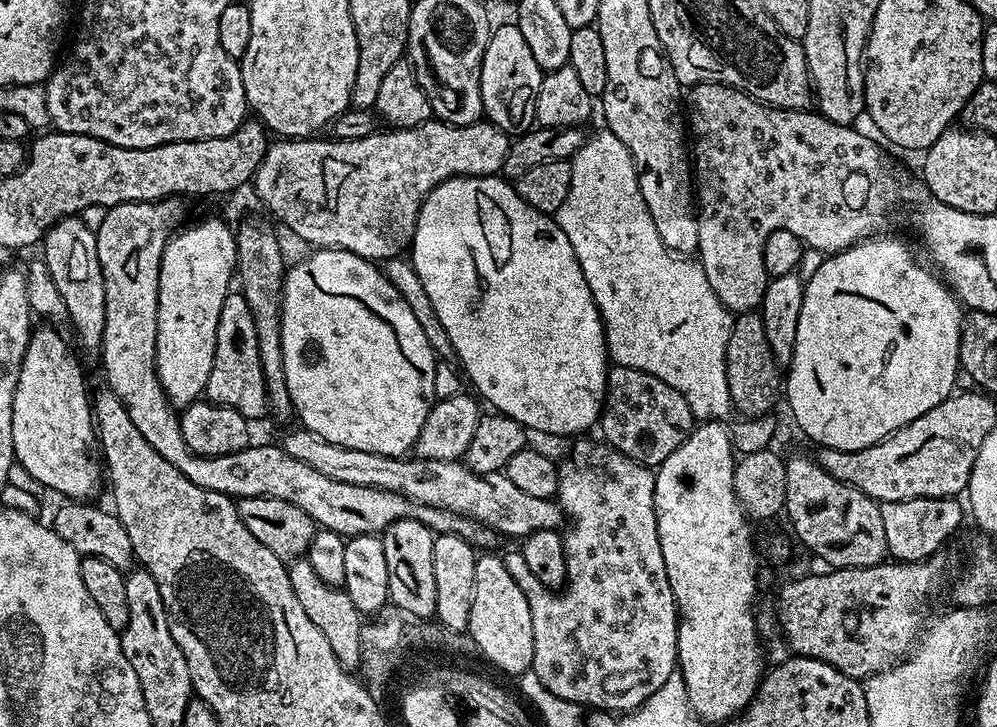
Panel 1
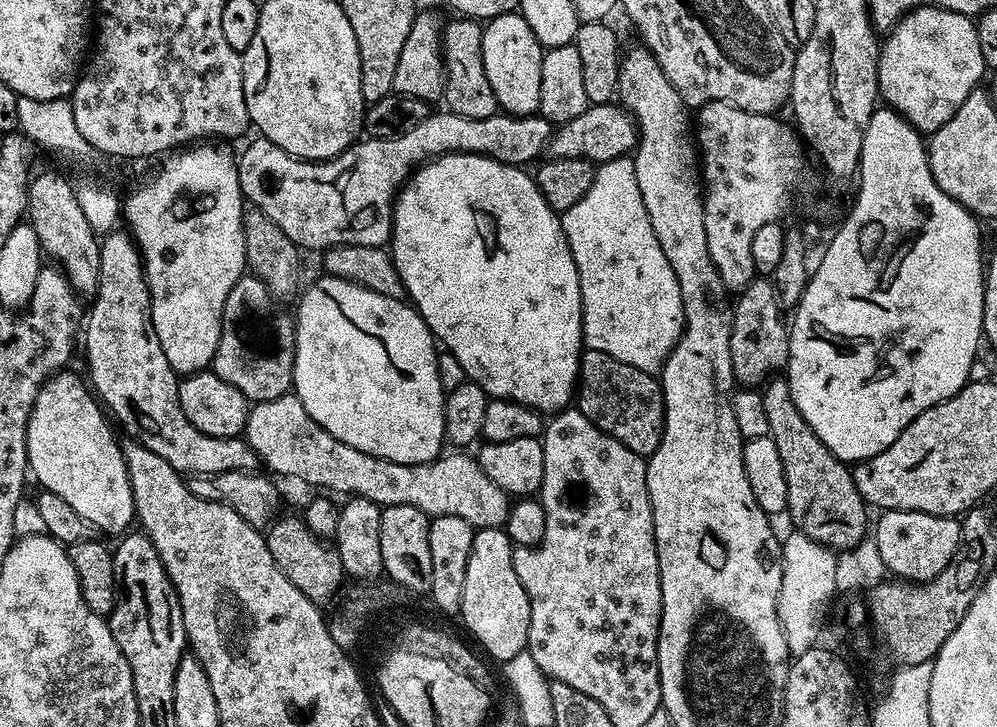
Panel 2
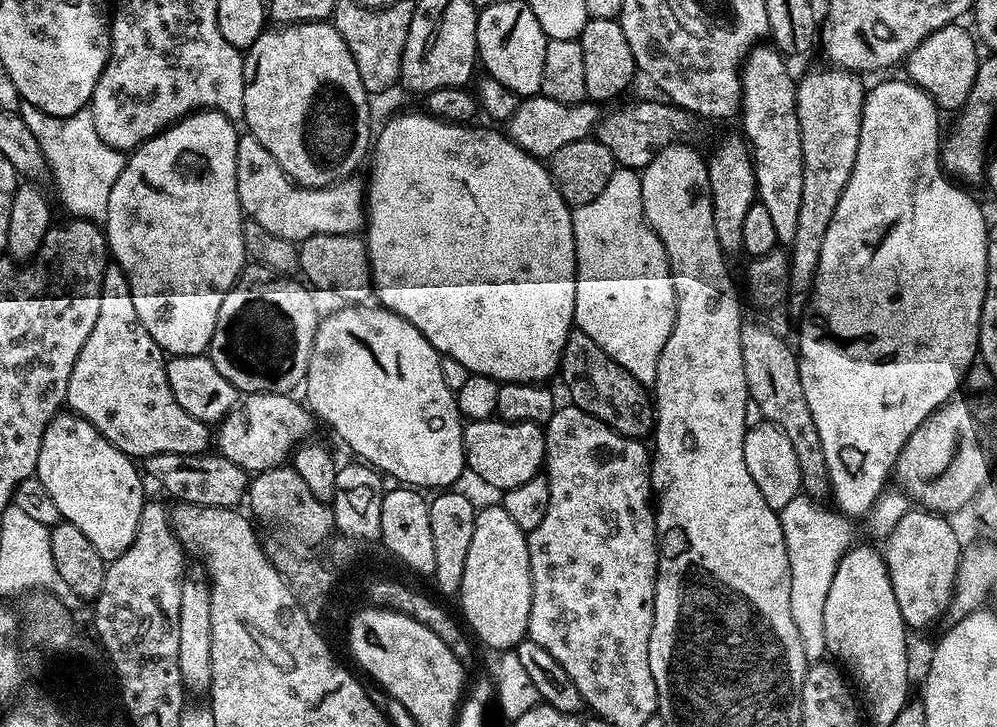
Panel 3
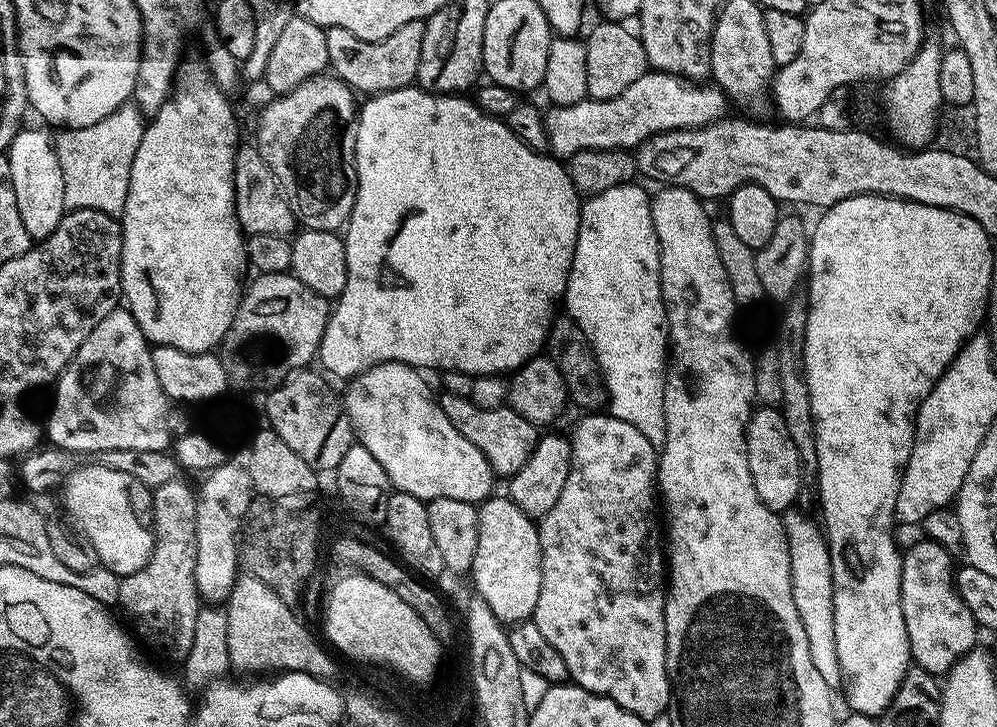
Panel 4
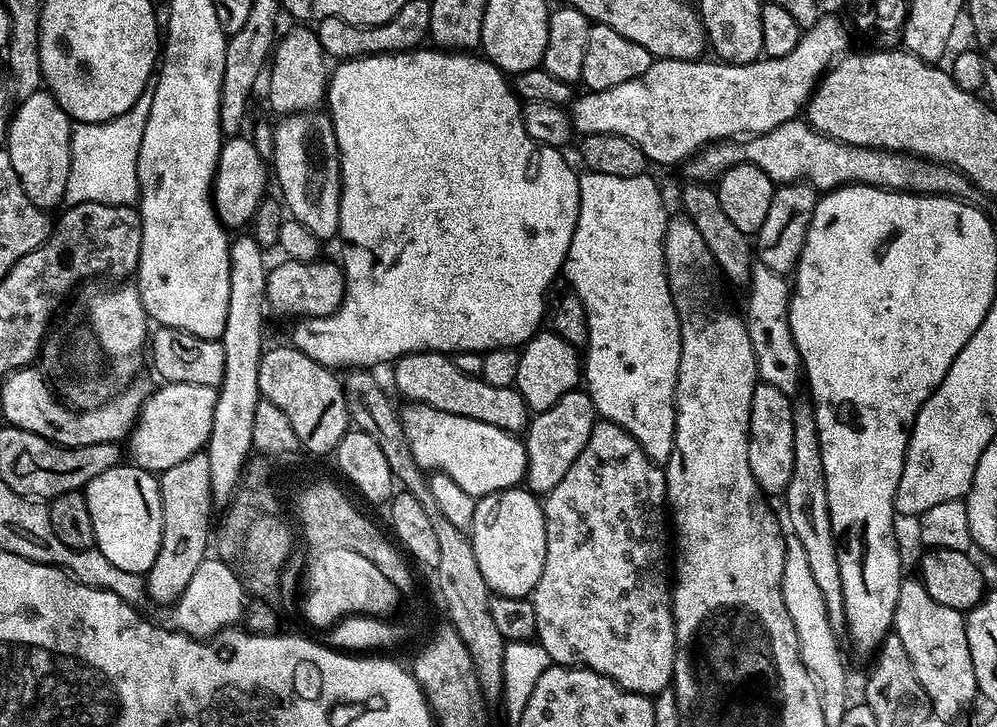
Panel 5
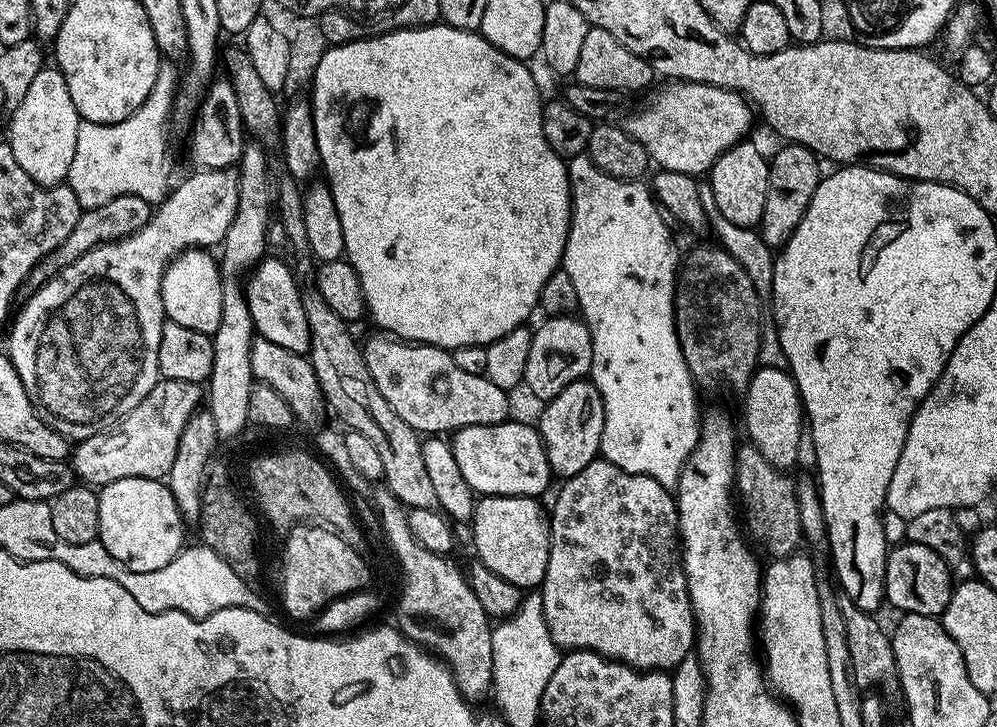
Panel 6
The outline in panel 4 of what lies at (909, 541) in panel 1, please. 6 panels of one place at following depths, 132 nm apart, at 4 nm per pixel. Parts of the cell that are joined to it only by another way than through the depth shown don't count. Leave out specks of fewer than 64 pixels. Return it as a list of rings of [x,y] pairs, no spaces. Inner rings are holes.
[[[935,538],[916,540],[902,552],[900,562],[900,597],[902,618],[906,622],[908,645],[912,660],[920,663],[928,672],[947,671],[948,665],[957,659],[978,625],[972,619],[970,610],[964,607],[954,583],[953,553],[940,545]]]

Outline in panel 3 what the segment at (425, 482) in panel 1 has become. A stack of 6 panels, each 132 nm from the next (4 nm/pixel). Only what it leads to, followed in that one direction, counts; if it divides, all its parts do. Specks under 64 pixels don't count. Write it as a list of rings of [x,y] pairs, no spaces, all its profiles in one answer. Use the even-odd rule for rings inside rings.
[[[254,392],[243,397],[242,402],[219,421],[214,432],[214,444],[219,455],[230,458],[234,466],[242,466],[249,474],[259,474],[271,468],[281,467],[295,453],[301,444],[309,439],[314,416],[303,403],[296,401],[295,395],[286,392]]]

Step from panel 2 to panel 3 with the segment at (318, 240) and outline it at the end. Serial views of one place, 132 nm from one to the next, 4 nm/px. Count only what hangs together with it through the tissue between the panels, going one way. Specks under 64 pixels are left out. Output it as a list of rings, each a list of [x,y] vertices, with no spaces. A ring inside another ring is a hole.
[[[537,94],[521,99],[510,123],[507,125],[507,135],[515,140],[516,145],[537,158],[550,158],[566,142],[587,140],[593,135],[594,129],[602,115],[601,109],[592,102],[578,104],[559,104],[550,96]],[[251,134],[241,135],[236,151],[236,185],[241,213],[266,226],[270,234],[299,242],[318,234],[359,233],[366,224],[366,188],[356,178],[338,180],[324,188],[302,188],[278,166],[278,162]]]

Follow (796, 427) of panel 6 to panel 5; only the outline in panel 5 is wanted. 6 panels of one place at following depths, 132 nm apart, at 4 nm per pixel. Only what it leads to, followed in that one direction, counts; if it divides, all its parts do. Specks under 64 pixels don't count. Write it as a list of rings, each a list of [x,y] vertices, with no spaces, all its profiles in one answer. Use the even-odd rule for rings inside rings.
[[[757,383],[752,399],[752,413],[748,427],[748,457],[750,470],[765,496],[783,497],[794,474],[794,422],[793,401],[774,385]]]

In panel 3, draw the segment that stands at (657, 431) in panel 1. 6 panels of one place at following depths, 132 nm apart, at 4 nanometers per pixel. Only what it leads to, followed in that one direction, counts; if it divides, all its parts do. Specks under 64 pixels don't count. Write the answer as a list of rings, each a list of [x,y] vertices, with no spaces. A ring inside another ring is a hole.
[[[573,330],[566,338],[558,369],[558,380],[568,391],[567,399],[577,408],[586,410],[594,418],[606,422],[614,431],[624,436],[644,438],[654,428],[654,408],[650,403],[650,392],[645,385],[638,383],[633,376],[614,358],[610,358],[597,346],[594,338],[584,332]]]

